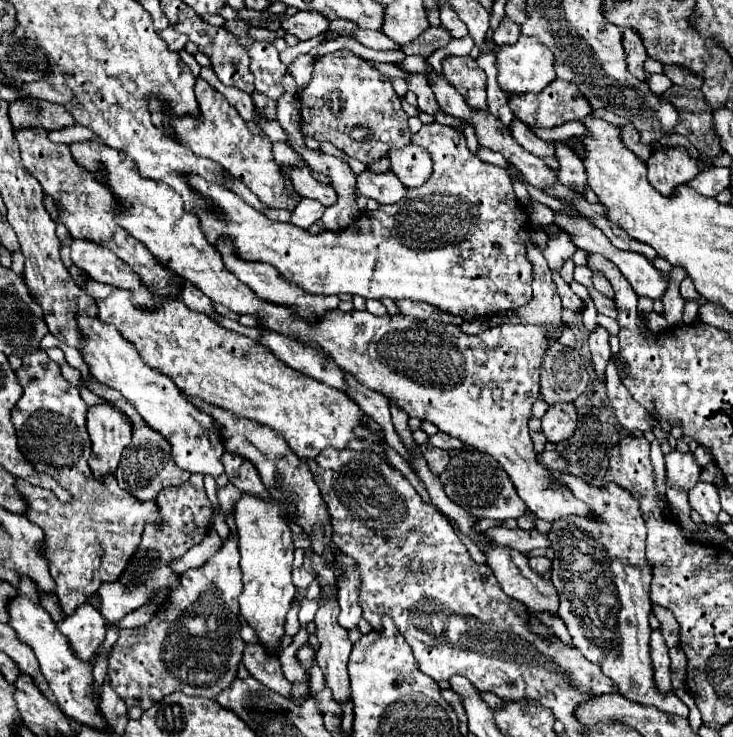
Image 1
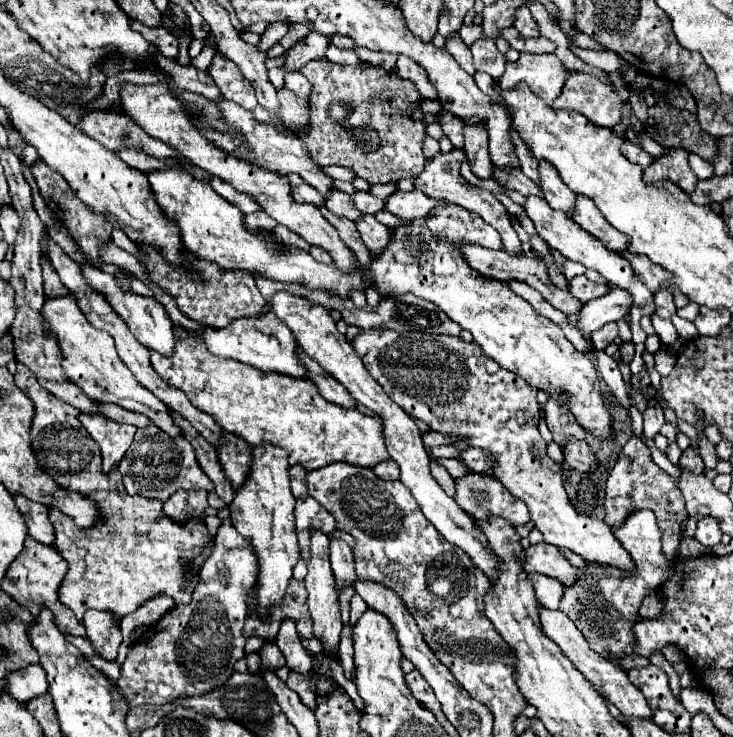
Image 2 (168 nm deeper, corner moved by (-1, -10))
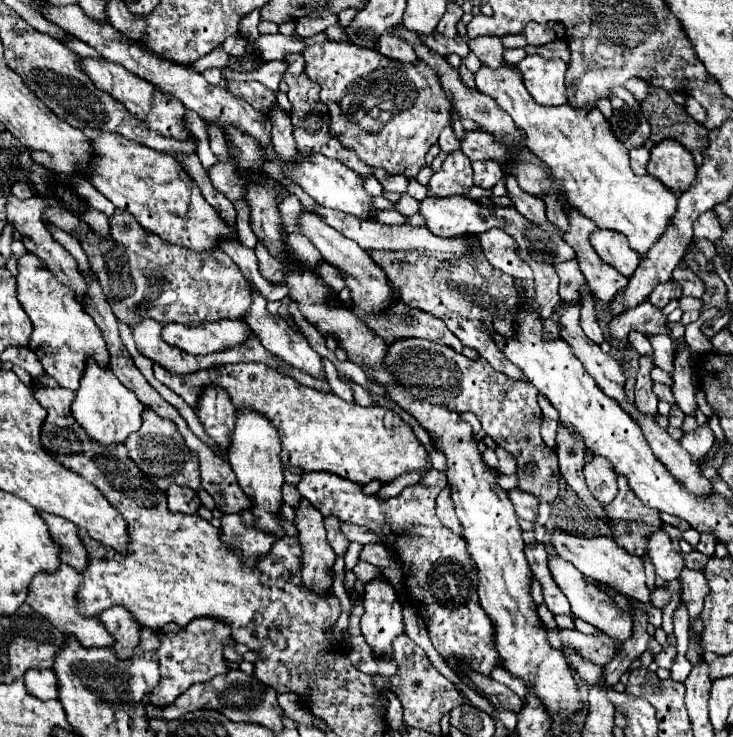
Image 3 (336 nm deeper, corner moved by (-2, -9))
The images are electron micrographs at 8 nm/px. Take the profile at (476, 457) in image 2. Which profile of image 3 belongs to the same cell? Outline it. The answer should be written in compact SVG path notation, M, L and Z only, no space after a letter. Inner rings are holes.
M496 448L498 454L498 472L502 474L516 474L516 458L512 458L512 454L508 454L506 450Z

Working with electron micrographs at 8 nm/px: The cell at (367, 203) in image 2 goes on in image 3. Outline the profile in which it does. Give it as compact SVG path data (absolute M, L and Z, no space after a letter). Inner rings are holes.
M402 194L400 202L396 204L396 210L402 212L402 214L406 214L406 216L412 216L412 214L418 214L420 206L418 206L418 200L414 200L414 198L408 196L408 194Z

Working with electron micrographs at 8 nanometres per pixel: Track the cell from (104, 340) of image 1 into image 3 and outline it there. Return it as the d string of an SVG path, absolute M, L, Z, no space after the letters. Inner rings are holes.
M26 252L18 258L16 292L18 302L34 324L30 348L40 358L46 374L50 374L62 388L76 392L88 360L96 360L102 368L108 368L110 356L106 352L100 328L92 322L92 318L88 318L84 308L76 300L76 292L70 286L64 286L56 276L52 276L44 262L36 258L36 254Z

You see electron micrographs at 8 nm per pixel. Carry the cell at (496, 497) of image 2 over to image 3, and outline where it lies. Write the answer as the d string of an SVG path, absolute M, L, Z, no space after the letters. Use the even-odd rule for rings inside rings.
M518 488L510 490L508 496L510 496L510 500L512 500L514 508L516 508L516 516L518 518L524 518L524 520L530 520L530 522L536 520L538 506L540 506L536 502L536 496L532 496L532 494L524 492L524 490L518 490Z

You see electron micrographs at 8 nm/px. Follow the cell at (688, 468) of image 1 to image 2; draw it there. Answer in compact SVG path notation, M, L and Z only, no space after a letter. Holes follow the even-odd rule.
M689 447L687 451L683 451L683 455L681 455L681 459L679 459L679 467L681 467L683 471L691 471L691 473L695 473L695 475L701 475L701 473L705 471L705 465L703 465L699 453L693 451L691 447Z

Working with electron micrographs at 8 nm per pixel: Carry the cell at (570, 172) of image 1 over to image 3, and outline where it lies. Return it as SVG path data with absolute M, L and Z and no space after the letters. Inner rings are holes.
M596 230L590 234L590 242L594 246L594 250L598 252L598 256L608 262L610 266L614 266L620 274L624 274L626 278L632 278L636 266L640 264L640 260L644 258L642 254L636 254L630 246L628 240L624 238L624 234L620 232L612 232L612 230Z

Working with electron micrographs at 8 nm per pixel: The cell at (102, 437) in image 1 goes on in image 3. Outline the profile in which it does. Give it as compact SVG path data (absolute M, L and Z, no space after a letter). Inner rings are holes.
M88 362L88 368L84 370L82 378L80 378L80 388L76 392L76 400L72 402L72 416L76 418L76 422L80 422L80 426L92 434L92 438L104 446L116 446L116 444L122 444L126 440L128 434L136 432L142 424L140 416L142 416L142 410L144 410L144 404L136 398L136 394L132 394L132 390L128 390L114 374L112 370L104 370L100 368L96 362Z

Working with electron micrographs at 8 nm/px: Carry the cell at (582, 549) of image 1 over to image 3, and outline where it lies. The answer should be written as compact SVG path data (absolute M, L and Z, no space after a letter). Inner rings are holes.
M658 530L648 538L646 552L650 554L656 566L656 574L660 578L668 582L680 578L680 572L684 568L684 556L674 548L672 538L664 530Z

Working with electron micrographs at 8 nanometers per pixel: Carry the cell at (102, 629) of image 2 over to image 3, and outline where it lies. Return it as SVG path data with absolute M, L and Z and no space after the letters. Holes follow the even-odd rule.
M114 606L104 610L100 616L102 624L106 626L106 630L116 638L114 650L120 658L130 658L134 656L136 646L140 644L140 624L132 618L132 614L128 614L128 610Z

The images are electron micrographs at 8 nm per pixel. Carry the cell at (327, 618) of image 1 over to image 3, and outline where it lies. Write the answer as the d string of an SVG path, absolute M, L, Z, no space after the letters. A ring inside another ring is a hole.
M300 498L300 502L294 506L294 512L294 524L300 532L298 540L302 546L302 582L312 592L326 596L332 586L330 570L336 554L332 554L332 548L326 542L322 514L306 498Z

